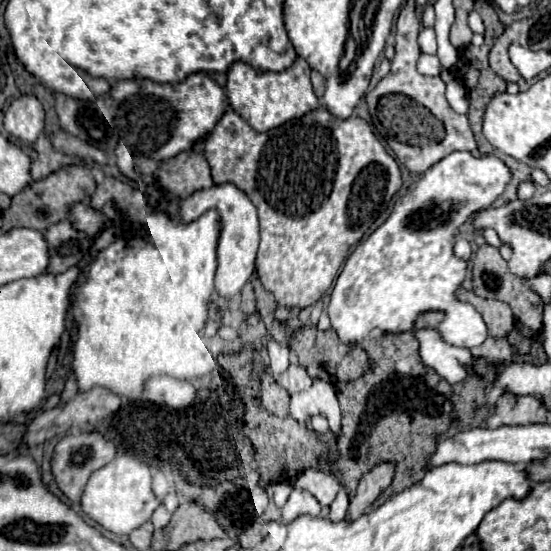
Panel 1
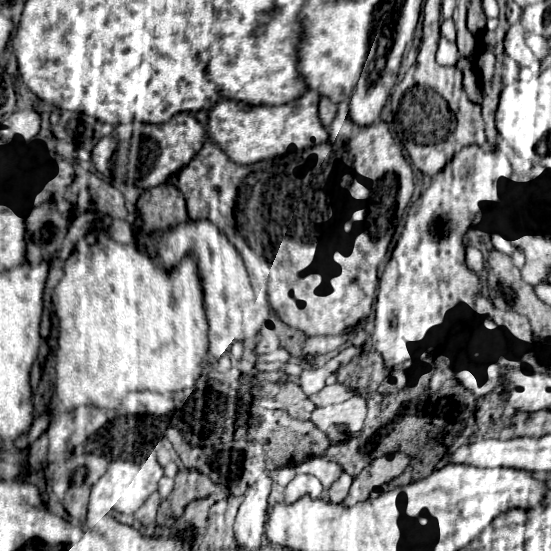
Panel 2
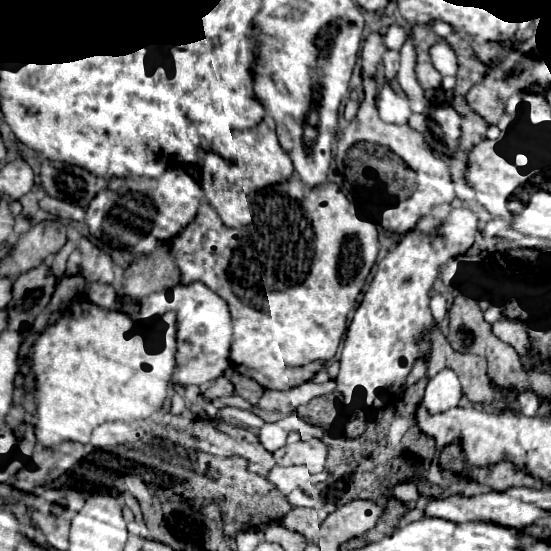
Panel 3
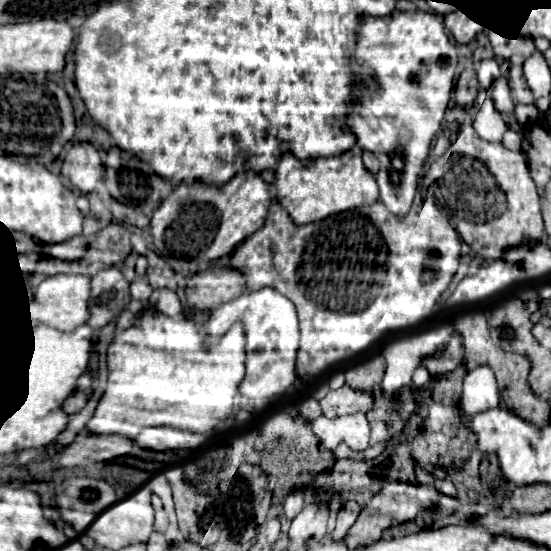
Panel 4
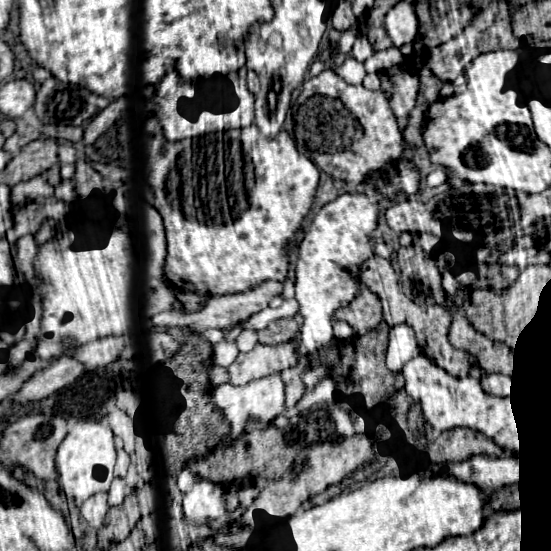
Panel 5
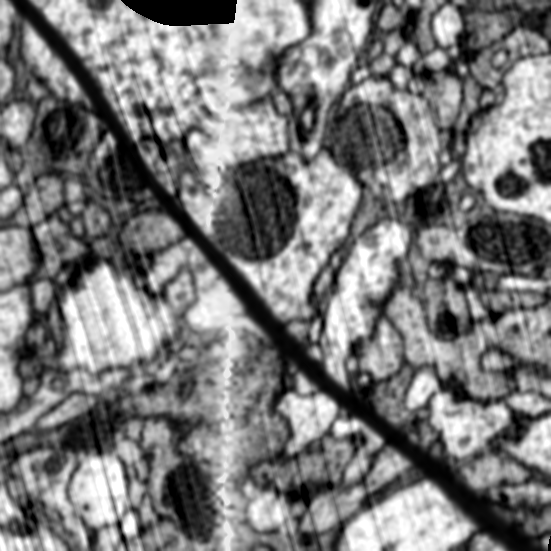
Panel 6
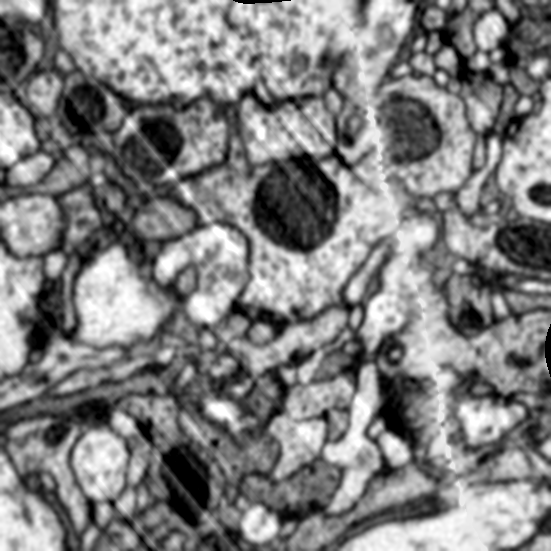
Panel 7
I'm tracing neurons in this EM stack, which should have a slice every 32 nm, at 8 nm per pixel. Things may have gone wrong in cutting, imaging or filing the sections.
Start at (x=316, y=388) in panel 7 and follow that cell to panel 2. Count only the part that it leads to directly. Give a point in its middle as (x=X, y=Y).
(x=328, y=396)

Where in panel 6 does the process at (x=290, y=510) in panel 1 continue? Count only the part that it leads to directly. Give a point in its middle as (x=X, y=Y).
(x=270, y=509)

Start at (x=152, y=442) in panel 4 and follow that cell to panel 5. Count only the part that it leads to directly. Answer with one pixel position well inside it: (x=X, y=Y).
(x=98, y=355)

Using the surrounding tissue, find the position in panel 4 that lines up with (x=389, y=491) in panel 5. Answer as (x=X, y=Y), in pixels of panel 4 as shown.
(x=461, y=540)

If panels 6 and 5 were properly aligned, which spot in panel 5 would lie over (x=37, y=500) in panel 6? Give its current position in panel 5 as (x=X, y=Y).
(x=25, y=468)

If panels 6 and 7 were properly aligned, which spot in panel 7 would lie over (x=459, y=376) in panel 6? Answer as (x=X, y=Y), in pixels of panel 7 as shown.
(x=481, y=371)

